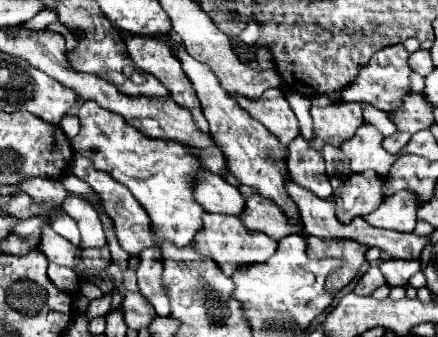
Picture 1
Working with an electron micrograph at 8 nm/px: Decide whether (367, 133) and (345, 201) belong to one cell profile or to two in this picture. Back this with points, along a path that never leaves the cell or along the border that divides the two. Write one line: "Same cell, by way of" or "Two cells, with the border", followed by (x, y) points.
Two cells, with the border (351, 171), (364, 172), (365, 170), (372, 170), (374, 171), (374, 173), (376, 173), (378, 177), (383, 178)

